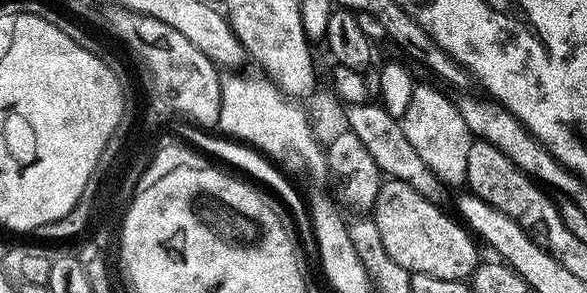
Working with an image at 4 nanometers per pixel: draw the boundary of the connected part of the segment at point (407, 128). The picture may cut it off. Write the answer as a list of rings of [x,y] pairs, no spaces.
[[[417,85],[410,105],[406,105],[404,118],[400,120],[406,138],[418,152],[418,157],[426,161],[429,169],[449,188],[463,184],[466,180],[466,157],[470,155],[470,145],[474,136],[469,131],[462,113],[458,113],[455,102],[447,99],[436,87]]]

